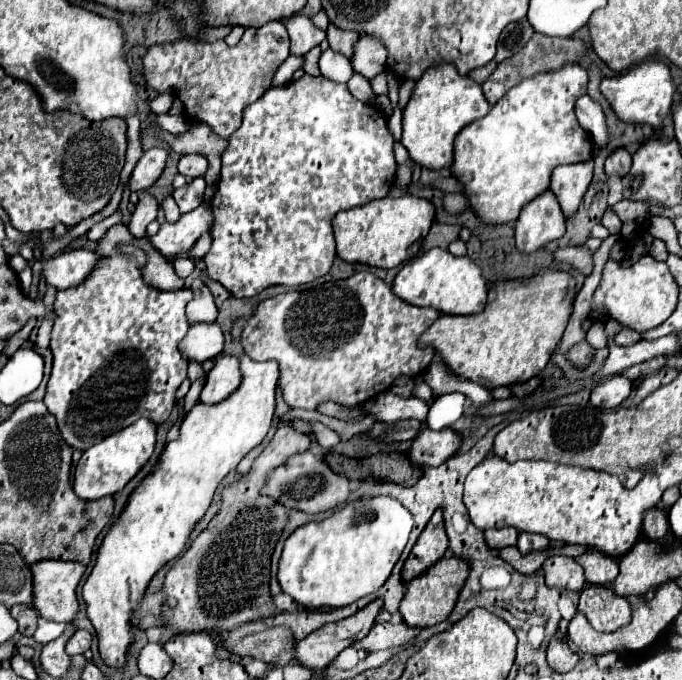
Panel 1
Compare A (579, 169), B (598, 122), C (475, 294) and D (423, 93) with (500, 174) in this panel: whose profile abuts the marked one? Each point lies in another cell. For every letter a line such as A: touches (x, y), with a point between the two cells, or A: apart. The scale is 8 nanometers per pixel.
A: touches (566, 164)
B: touches (578, 120)
C: apart
D: touches (460, 130)

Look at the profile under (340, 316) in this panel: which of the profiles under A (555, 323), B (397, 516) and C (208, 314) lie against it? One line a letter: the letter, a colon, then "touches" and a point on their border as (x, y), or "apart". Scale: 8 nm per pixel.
A: touches (423, 333)
B: apart
C: apart

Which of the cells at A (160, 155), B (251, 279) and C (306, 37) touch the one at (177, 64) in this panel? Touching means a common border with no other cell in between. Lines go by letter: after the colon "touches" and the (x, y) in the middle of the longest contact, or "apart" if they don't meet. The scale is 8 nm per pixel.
A: apart
B: touches (244, 108)
C: touches (287, 36)

